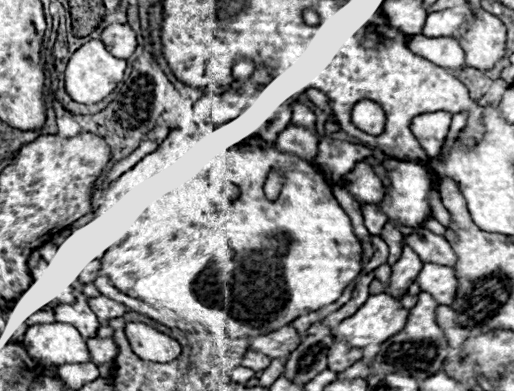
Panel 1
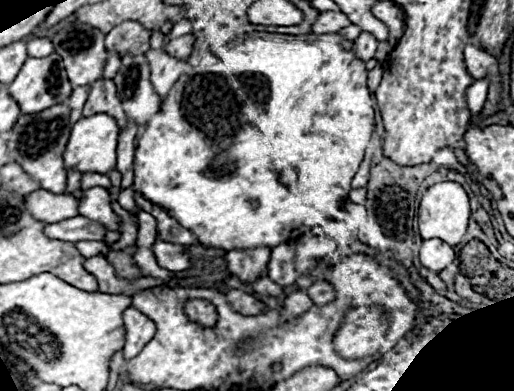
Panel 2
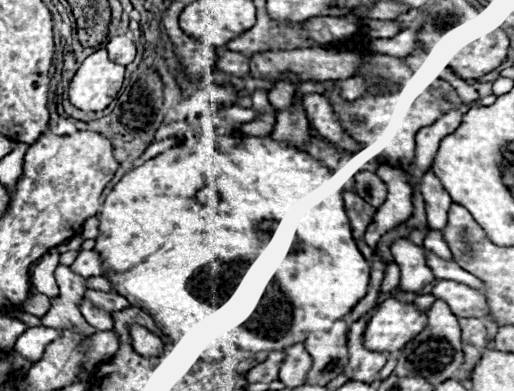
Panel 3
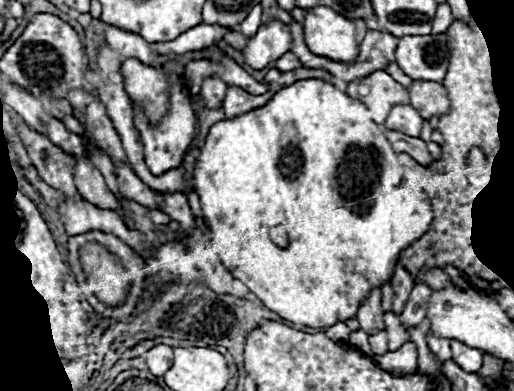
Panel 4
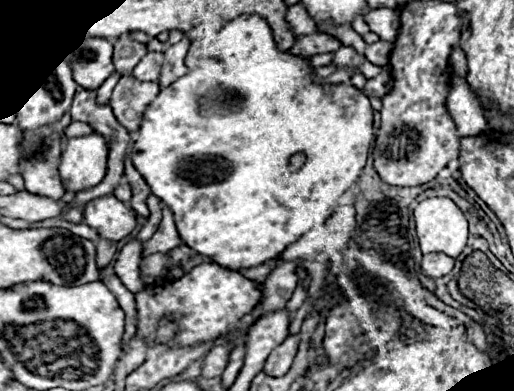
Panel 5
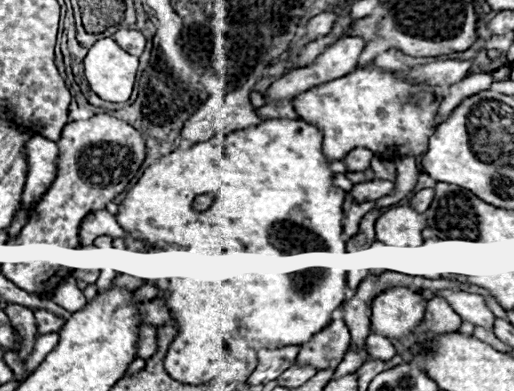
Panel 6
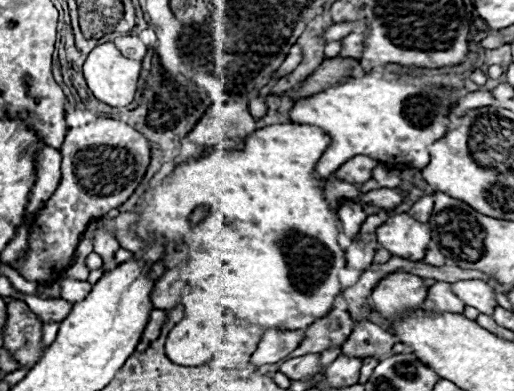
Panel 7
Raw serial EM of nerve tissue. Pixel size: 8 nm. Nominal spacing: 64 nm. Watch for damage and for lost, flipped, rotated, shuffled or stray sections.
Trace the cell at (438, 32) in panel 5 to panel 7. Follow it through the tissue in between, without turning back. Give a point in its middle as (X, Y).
(102, 164)

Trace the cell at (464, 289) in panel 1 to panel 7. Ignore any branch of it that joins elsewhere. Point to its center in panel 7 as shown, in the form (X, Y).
(511, 251)

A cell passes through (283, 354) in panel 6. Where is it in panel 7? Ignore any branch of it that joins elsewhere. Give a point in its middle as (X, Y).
(275, 345)

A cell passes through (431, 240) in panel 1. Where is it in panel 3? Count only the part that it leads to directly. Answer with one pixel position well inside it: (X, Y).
(443, 269)

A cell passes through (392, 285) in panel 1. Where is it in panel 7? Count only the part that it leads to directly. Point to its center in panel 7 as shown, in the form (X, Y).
(406, 237)

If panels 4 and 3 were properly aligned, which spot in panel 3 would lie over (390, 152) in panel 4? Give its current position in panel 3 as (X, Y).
(271, 344)

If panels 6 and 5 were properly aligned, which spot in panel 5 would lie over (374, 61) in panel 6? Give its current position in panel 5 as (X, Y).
(211, 357)

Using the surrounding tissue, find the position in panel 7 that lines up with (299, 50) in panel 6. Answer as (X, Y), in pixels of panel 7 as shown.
(299, 61)

